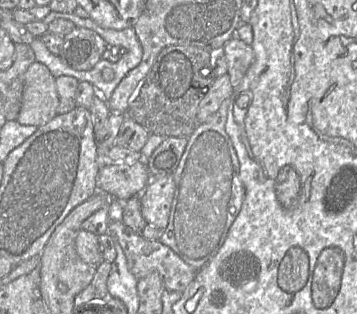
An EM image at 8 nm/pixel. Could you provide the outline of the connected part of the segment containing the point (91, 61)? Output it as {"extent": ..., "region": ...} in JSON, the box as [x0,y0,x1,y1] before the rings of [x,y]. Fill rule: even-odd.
{"extent":[60,26,106,71],"region":[[[75,26],[64,37],[60,57],[70,68],[78,71],[91,70],[102,58],[106,41],[95,31]]]}

